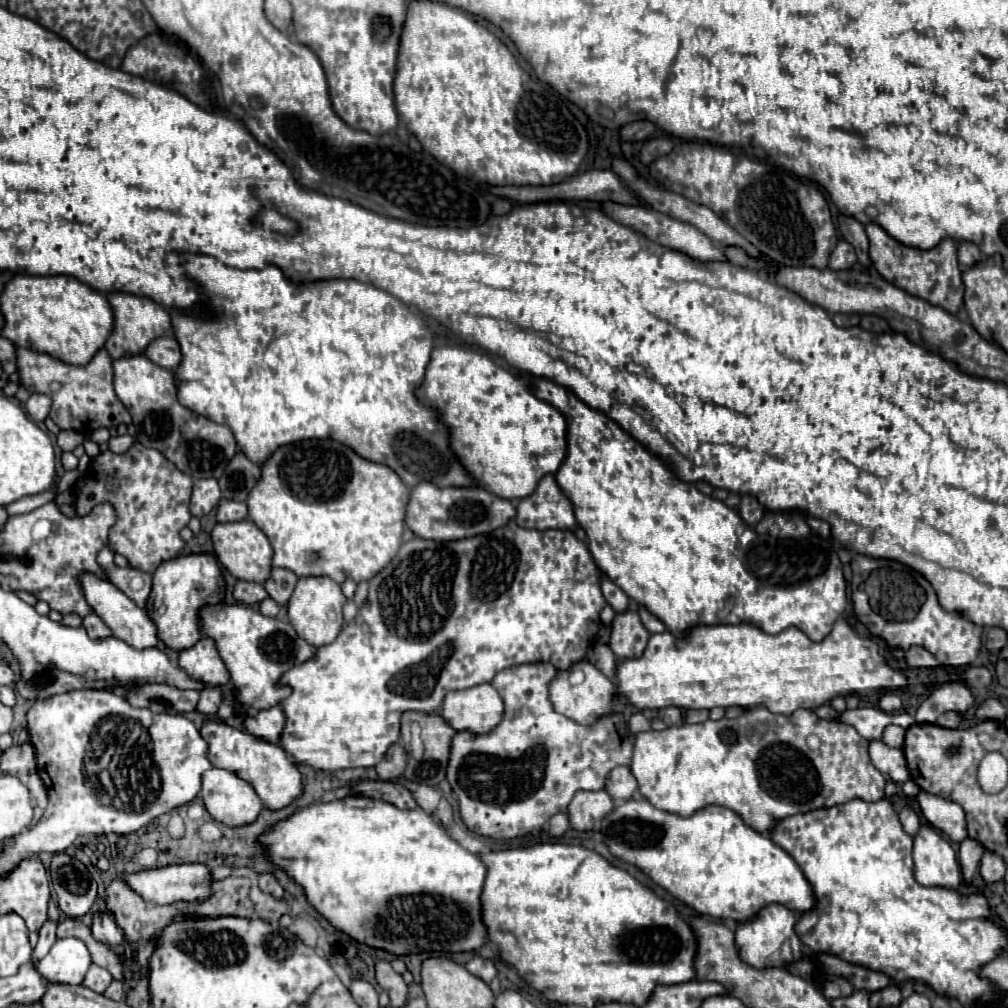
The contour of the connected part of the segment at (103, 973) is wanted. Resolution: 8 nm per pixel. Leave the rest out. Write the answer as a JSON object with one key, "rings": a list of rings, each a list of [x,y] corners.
{"rings":[[[92,964],[82,984],[88,986],[90,990],[94,990],[94,992],[104,992],[104,990],[110,986],[112,980],[114,980],[114,978],[112,978],[112,974],[110,974],[106,968]]]}

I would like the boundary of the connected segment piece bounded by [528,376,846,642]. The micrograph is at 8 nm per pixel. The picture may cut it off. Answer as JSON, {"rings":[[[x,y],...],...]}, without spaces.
{"rings":[[[528,376],[528,382],[530,382],[530,390],[534,392],[536,398],[540,398],[540,400],[552,404],[552,406],[556,406],[564,414],[564,418],[566,418],[566,424],[568,424],[568,432],[566,432],[568,450],[566,450],[564,462],[556,470],[556,482],[558,482],[562,494],[566,494],[568,500],[572,502],[572,506],[574,506],[576,522],[586,532],[588,550],[590,550],[596,566],[602,572],[606,572],[608,578],[612,582],[616,582],[634,602],[646,606],[652,614],[656,614],[668,626],[668,630],[672,634],[682,636],[688,628],[698,626],[698,624],[712,626],[712,624],[740,624],[740,622],[748,622],[748,624],[754,624],[754,626],[762,628],[768,634],[778,634],[780,630],[784,630],[788,626],[796,626],[804,634],[808,634],[808,638],[820,642],[832,630],[834,622],[840,618],[840,614],[846,608],[846,580],[842,576],[842,570],[838,568],[838,566],[842,566],[840,560],[838,560],[838,554],[836,554],[836,550],[832,548],[832,544],[828,540],[822,540],[818,534],[810,534],[808,538],[802,538],[802,540],[776,540],[776,538],[770,538],[770,544],[768,544],[768,540],[760,540],[760,536],[740,518],[740,514],[734,508],[728,508],[724,502],[720,502],[716,498],[704,496],[702,492],[698,492],[694,488],[694,484],[688,484],[688,482],[682,482],[680,478],[676,478],[674,472],[672,472],[672,468],[660,456],[652,454],[646,446],[642,446],[626,430],[622,430],[604,412],[590,408],[580,398],[576,398],[570,390],[554,384],[552,380],[546,380],[546,378],[540,378],[538,380],[536,376]]]}

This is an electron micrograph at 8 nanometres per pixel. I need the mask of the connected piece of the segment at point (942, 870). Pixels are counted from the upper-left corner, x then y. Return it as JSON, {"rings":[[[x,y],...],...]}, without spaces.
{"rings":[[[920,826],[912,846],[914,876],[922,886],[958,888],[962,882],[962,870],[956,860],[956,852],[948,840],[932,826]]]}

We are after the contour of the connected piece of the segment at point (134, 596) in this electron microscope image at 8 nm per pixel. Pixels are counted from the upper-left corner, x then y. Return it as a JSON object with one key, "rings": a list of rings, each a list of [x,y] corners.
{"rings":[[[104,546],[104,550],[100,550],[98,554],[98,564],[104,568],[104,574],[108,576],[108,580],[120,588],[130,600],[134,600],[140,608],[146,606],[148,594],[152,590],[152,574],[142,572],[138,568],[126,566],[126,568],[118,568],[114,564],[114,552]]]}

